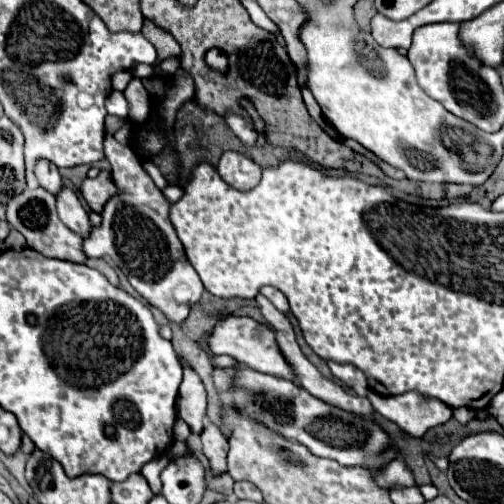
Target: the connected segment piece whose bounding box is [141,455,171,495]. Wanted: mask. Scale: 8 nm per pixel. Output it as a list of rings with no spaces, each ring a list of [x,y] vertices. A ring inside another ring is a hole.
[[[161,455],[161,457],[155,457],[155,459],[151,459],[143,469],[141,469],[141,475],[147,479],[147,483],[149,483],[149,487],[151,487],[151,491],[155,493],[155,495],[159,495],[161,493],[161,481],[159,481],[159,473],[169,465],[169,457],[167,455]]]

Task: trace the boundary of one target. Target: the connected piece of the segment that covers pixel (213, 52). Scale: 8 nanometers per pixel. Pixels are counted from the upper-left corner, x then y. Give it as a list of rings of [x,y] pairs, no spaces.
[[[211,49],[205,55],[206,63],[209,63],[213,69],[223,71],[227,67],[227,55],[221,53],[219,49]]]

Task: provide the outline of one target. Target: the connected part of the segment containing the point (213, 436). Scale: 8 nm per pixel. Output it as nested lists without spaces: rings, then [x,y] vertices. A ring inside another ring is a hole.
[[[215,425],[205,427],[205,431],[201,433],[201,441],[203,441],[203,455],[209,459],[213,475],[227,473],[229,443],[223,437],[223,433],[219,431],[219,427],[215,427]]]

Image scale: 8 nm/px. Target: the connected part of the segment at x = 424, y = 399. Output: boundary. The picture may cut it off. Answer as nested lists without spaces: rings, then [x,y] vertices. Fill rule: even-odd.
[[[419,391],[397,395],[393,401],[397,405],[397,427],[411,439],[423,437],[431,427],[443,425],[453,417],[453,409],[449,405]]]

